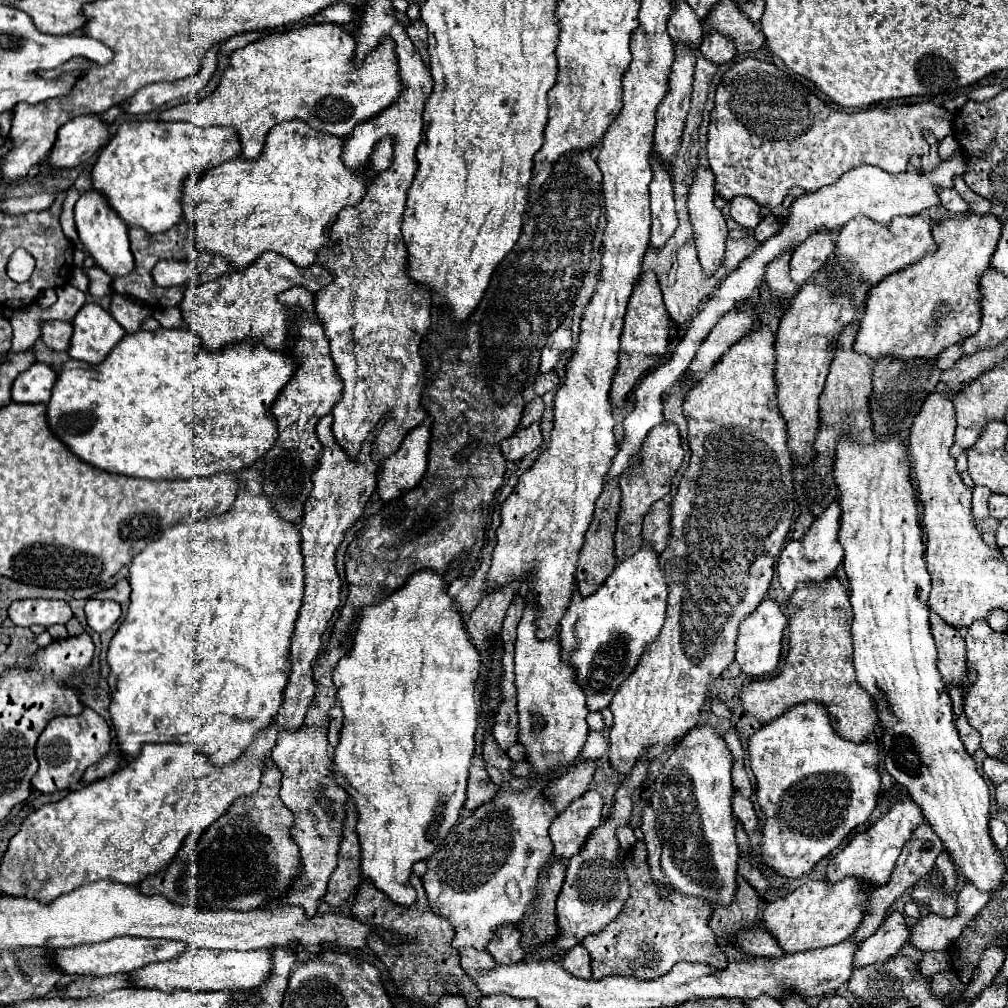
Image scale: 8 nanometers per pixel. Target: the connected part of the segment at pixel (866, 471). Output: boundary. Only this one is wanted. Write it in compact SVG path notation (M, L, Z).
M886 436L886 440L878 440L874 438L874 444L850 444L850 440L838 440L838 452L834 458L834 482L838 484L838 494L840 494L840 508L842 508L842 518L840 518L840 532L838 532L838 540L844 548L844 572L848 576L848 584L850 584L850 604L852 604L852 612L854 612L854 622L852 622L852 638L854 638L854 668L856 668L856 678L862 684L862 688L866 692L870 692L872 696L880 698L882 694L886 694L886 702L888 706L878 706L878 714L880 714L880 722L884 728L882 734L882 742L884 742L884 750L888 752L884 758L886 770L896 778L896 782L900 782L908 794L912 796L912 800L922 808L922 814L926 818L926 822L932 826L932 830L936 832L936 836L942 840L948 856L952 858L956 870L970 882L974 884L978 890L982 892L996 892L996 888L1002 888L1002 878L1006 874L1006 864L1004 864L1004 856L1002 852L994 846L994 840L988 832L988 824L990 824L990 790L986 780L982 778L982 774L978 774L976 770L976 762L974 758L966 752L958 730L954 726L954 712L952 712L952 704L950 704L950 696L944 688L944 680L942 674L938 672L938 652L936 652L936 644L930 632L930 624L928 624L928 596L930 596L930 588L932 588L932 580L926 568L926 560L924 560L924 532L920 528L920 516L918 516L918 494L916 488L912 484L912 474L910 474L910 460L908 460L908 444L900 438L900 436Z

